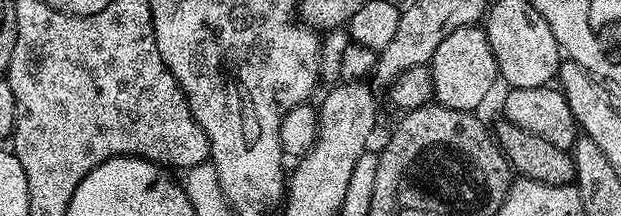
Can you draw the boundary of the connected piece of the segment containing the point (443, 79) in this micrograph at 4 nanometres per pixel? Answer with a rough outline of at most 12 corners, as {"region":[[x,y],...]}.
{"region":[[479,24],[446,35],[430,68],[435,104],[479,110],[498,85]]}

